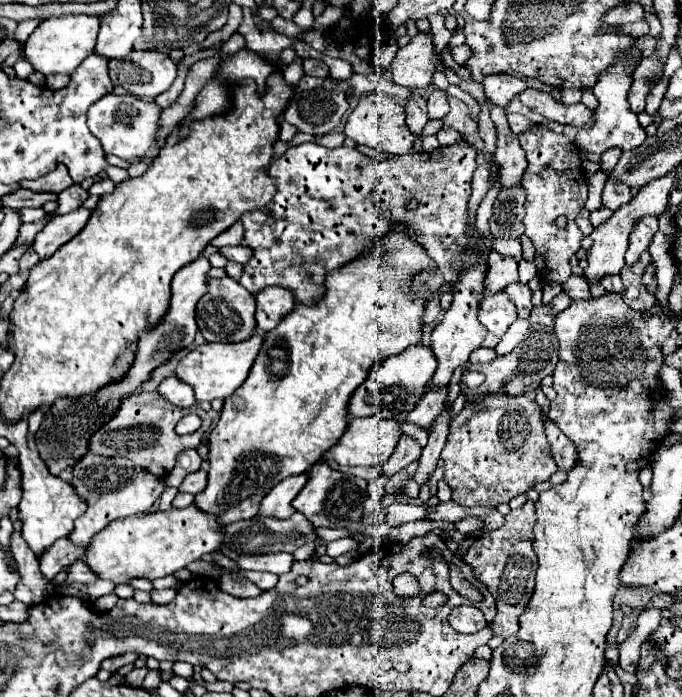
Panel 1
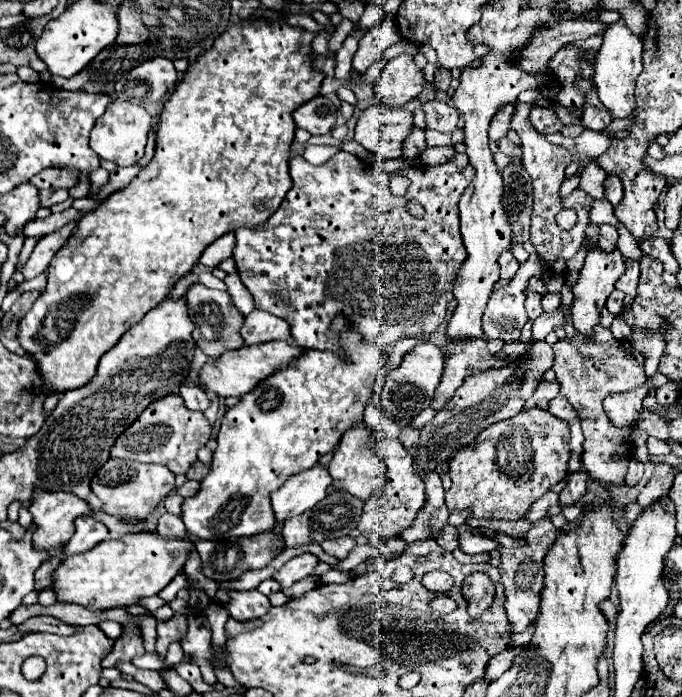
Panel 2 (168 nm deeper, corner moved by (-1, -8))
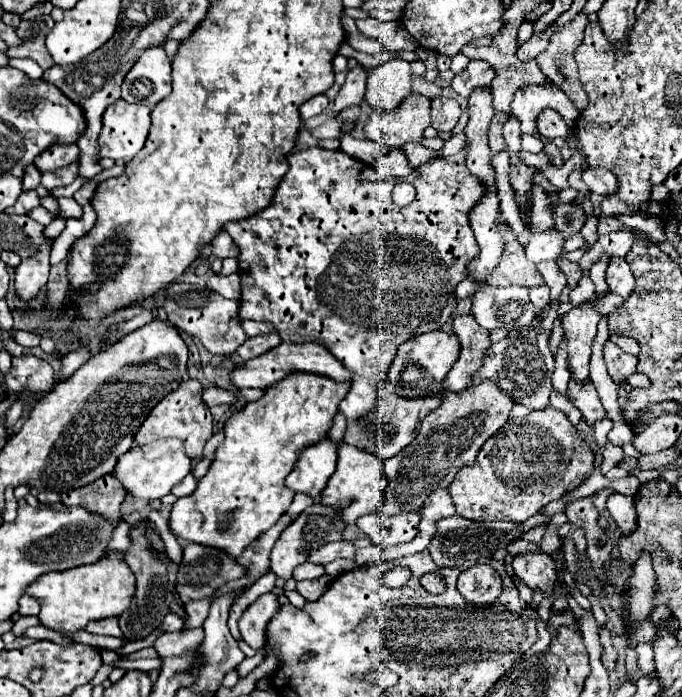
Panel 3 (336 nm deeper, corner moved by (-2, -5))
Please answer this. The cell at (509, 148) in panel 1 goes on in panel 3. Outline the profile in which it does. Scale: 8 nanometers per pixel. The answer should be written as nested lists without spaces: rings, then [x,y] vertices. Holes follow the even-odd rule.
[[[513,116],[503,126],[503,136],[505,136],[509,152],[519,152],[521,150],[521,130],[519,130],[519,122]]]

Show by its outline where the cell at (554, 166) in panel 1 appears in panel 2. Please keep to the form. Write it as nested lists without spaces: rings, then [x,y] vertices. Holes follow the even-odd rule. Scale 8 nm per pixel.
[[[540,99],[540,101],[534,101],[534,103],[520,103],[520,101],[516,101],[510,125],[512,125],[512,129],[514,129],[514,131],[520,135],[520,139],[522,139],[522,165],[524,165],[524,169],[528,171],[528,175],[532,177],[534,211],[532,211],[530,241],[532,241],[532,245],[536,247],[538,255],[544,257],[546,265],[548,265],[552,271],[564,273],[564,271],[566,271],[566,259],[570,259],[570,257],[580,249],[580,245],[582,245],[582,241],[584,241],[584,231],[586,231],[586,225],[590,223],[588,211],[592,209],[594,199],[592,199],[588,193],[580,191],[580,189],[572,191],[572,195],[566,197],[566,199],[560,197],[558,189],[560,189],[560,185],[562,185],[562,181],[564,181],[564,169],[570,165],[570,161],[572,161],[570,157],[572,157],[572,155],[570,155],[570,151],[566,151],[564,147],[552,145],[544,135],[540,135],[540,133],[532,127],[528,113],[530,113],[530,109],[536,107],[536,105],[538,105],[538,107],[546,107],[546,99]],[[562,209],[574,209],[574,211],[578,213],[578,223],[576,223],[576,227],[574,227],[572,231],[562,231],[562,229],[556,225],[556,219],[554,219],[554,217],[556,217],[556,213],[562,211]]]

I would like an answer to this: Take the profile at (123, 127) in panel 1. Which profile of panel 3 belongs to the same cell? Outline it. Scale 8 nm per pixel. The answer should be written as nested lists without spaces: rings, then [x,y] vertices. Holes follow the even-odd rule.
[[[119,98],[103,114],[103,128],[97,138],[101,156],[129,162],[145,146],[149,126],[149,108]]]

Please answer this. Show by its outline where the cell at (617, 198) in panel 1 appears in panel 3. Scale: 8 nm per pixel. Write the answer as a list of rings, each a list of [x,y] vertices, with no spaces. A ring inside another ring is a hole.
[[[585,168],[583,170],[583,182],[595,194],[607,196],[607,194],[617,192],[617,178],[613,176],[613,172],[609,172],[605,168]]]

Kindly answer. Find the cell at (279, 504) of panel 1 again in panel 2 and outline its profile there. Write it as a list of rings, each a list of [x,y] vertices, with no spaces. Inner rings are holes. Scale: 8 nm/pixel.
[[[316,463],[308,471],[292,475],[278,491],[270,495],[276,519],[284,521],[288,517],[312,509],[318,501],[322,501],[328,495],[330,483],[330,473],[320,463]]]

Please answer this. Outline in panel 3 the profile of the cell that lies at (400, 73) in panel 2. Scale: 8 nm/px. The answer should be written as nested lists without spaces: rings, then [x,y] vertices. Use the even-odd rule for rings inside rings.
[[[393,58],[368,71],[367,100],[373,108],[395,110],[411,94],[411,68],[403,58]]]

